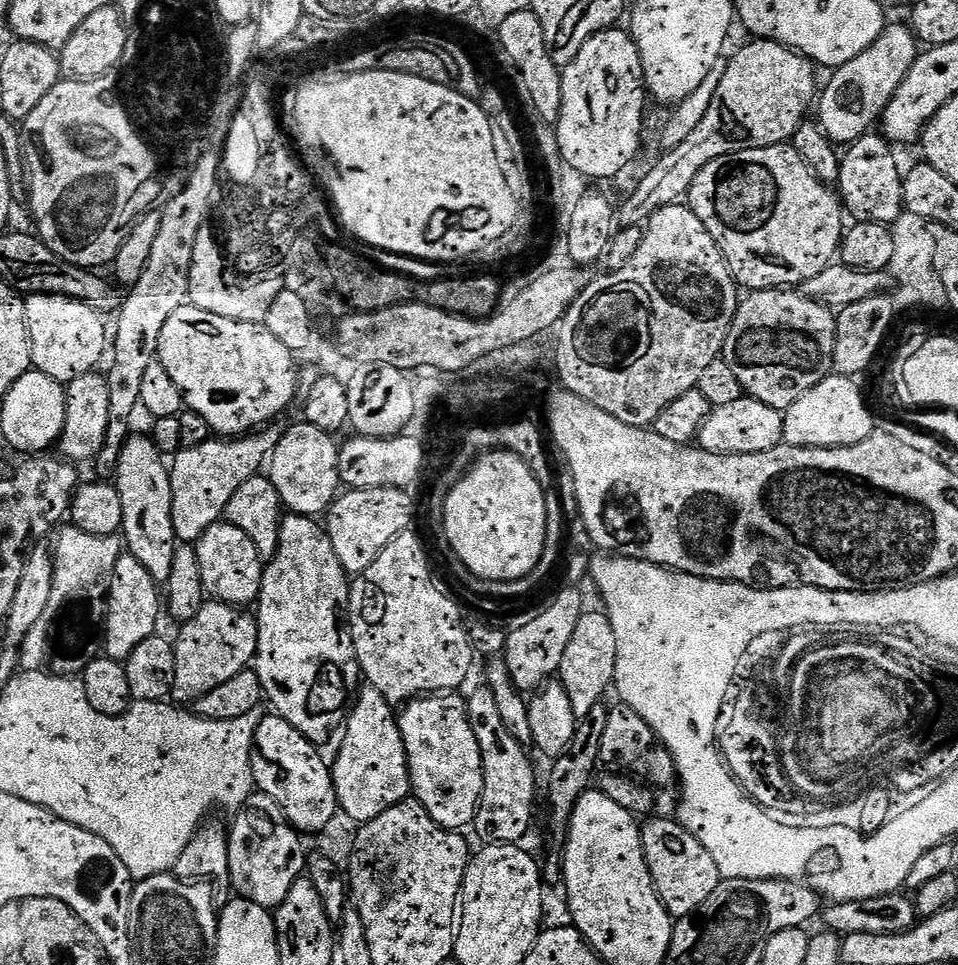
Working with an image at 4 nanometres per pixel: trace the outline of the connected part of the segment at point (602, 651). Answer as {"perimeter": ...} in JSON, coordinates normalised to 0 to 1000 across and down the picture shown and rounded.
{"perimeter":[[[611,632],[603,640],[603,649],[599,649],[599,657],[591,669],[591,678],[587,678],[587,686],[582,697],[584,708],[588,709],[591,719],[595,719],[595,732],[599,732],[602,744],[616,740],[620,732],[624,732],[637,717],[643,703],[643,683],[645,682],[645,665],[641,665],[641,649],[637,649],[637,640],[629,632]]]}

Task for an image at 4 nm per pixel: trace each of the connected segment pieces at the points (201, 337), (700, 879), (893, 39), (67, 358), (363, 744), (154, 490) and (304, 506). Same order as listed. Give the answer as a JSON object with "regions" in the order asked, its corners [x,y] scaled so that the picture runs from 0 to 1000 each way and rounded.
{"regions":[[[[199,313],[192,315],[186,321],[182,321],[182,325],[177,325],[173,338],[169,338],[169,350],[165,350],[163,369],[165,376],[173,383],[173,388],[177,388],[177,392],[182,392],[186,404],[190,404],[195,426],[211,429],[211,433],[215,433],[222,449],[230,454],[251,454],[256,450],[262,450],[283,440],[304,421],[305,413],[309,410],[309,377],[305,374],[308,373],[307,366],[299,359],[294,359],[294,354],[290,354],[290,350],[286,350],[286,346],[282,346],[280,340],[277,340],[275,336],[258,336],[240,330],[232,330],[228,325],[219,325],[215,321],[204,319]]],[[[680,850],[668,859],[668,872],[678,910],[698,949],[718,949],[729,943],[729,939],[733,939],[733,935],[737,935],[741,926],[745,926],[745,922],[749,922],[754,911],[752,903],[749,897],[745,897],[745,889],[741,889],[737,877],[733,877],[733,873],[724,868],[724,864],[715,860],[709,850]]],[[[928,24],[913,44],[896,60],[887,60],[887,64],[880,66],[878,70],[872,72],[864,83],[864,88],[859,88],[858,94],[854,99],[854,112],[856,108],[856,121],[854,127],[859,133],[860,138],[868,144],[870,149],[874,151],[887,151],[892,145],[899,145],[900,142],[907,140],[911,136],[910,127],[918,125],[923,119],[925,110],[933,102],[937,89],[946,81],[946,77],[954,68],[958,57],[958,42],[955,33],[947,24],[931,25]]],[[[30,306],[25,312],[25,324],[29,331],[29,349],[33,355],[33,375],[37,384],[56,392],[62,398],[70,400],[77,392],[97,384],[103,372],[111,366],[111,348],[105,324],[87,315],[84,311],[73,311],[70,307]]],[[[386,711],[377,712],[372,731],[363,741],[358,763],[355,780],[344,792],[351,831],[358,845],[360,841],[365,849],[373,850],[373,855],[379,856],[395,848],[395,844],[403,844],[403,839],[427,828],[430,821],[430,804],[426,801],[426,787],[410,731],[395,719],[395,715]]],[[[139,450],[135,452],[132,462],[127,462],[123,483],[119,490],[119,501],[123,516],[127,516],[127,554],[133,575],[144,578],[152,587],[152,595],[163,600],[164,606],[174,606],[177,590],[182,588],[182,574],[186,567],[186,549],[180,536],[180,494],[172,474],[163,465],[158,451]]],[[[310,437],[302,448],[297,447],[293,451],[290,462],[282,474],[278,492],[284,498],[286,508],[290,508],[293,523],[302,532],[327,537],[337,536],[356,509],[353,491],[355,460],[347,456],[350,456],[348,449],[337,448],[332,446],[332,441],[316,437]]]]}

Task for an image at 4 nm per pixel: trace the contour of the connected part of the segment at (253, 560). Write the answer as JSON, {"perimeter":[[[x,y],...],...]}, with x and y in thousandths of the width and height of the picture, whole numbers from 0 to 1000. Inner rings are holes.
{"perimeter":[[[237,541],[219,545],[204,561],[203,567],[207,574],[211,607],[222,623],[245,628],[266,627],[270,623],[278,584],[271,579],[269,570],[265,570],[265,562],[261,562],[248,545]]]}

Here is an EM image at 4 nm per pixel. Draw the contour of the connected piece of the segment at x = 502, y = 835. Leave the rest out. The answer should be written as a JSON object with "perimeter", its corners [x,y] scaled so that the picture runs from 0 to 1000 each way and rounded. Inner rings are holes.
{"perimeter":[[[500,711],[493,718],[487,718],[489,747],[495,756],[495,765],[499,765],[499,773],[503,781],[503,798],[505,813],[501,824],[501,834],[497,840],[495,859],[509,875],[543,875],[555,854],[555,840],[559,837],[559,796],[551,784],[552,776],[540,769],[537,761],[528,756],[524,743],[520,741],[520,732],[516,727],[516,719],[508,711]]]}

